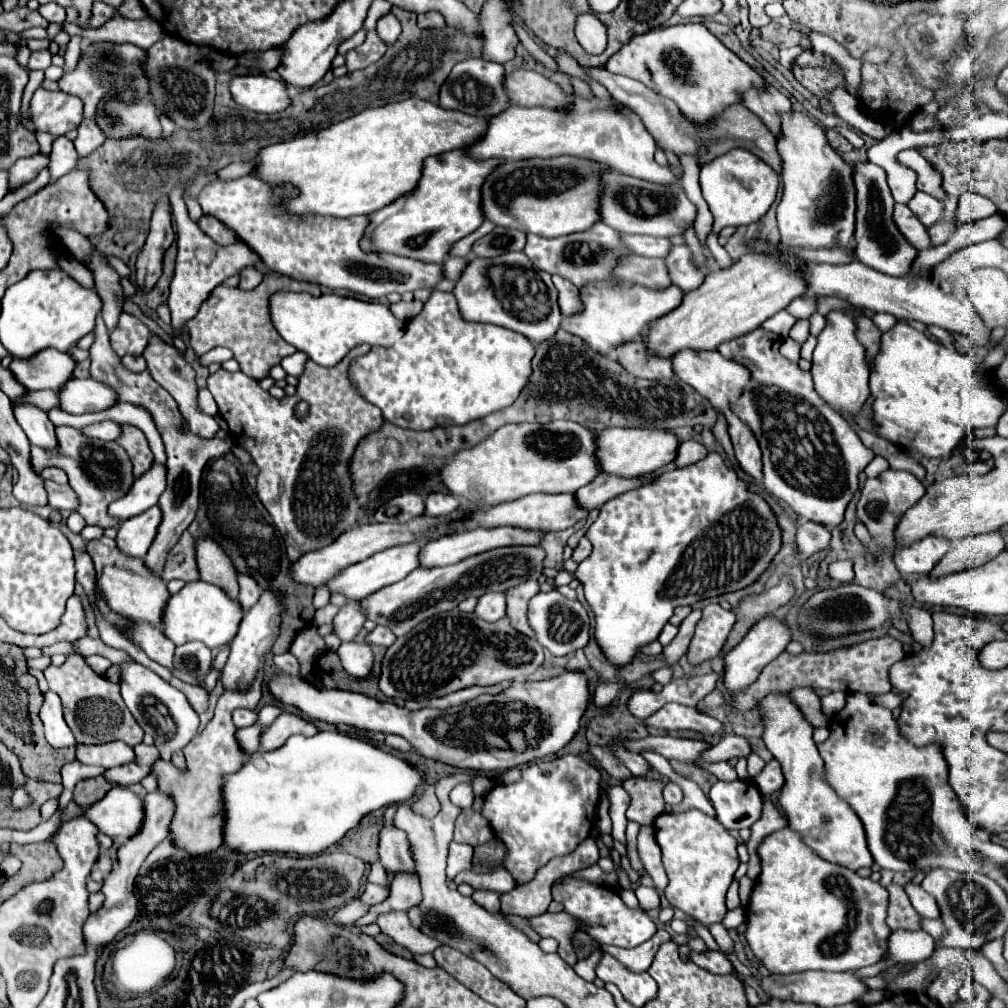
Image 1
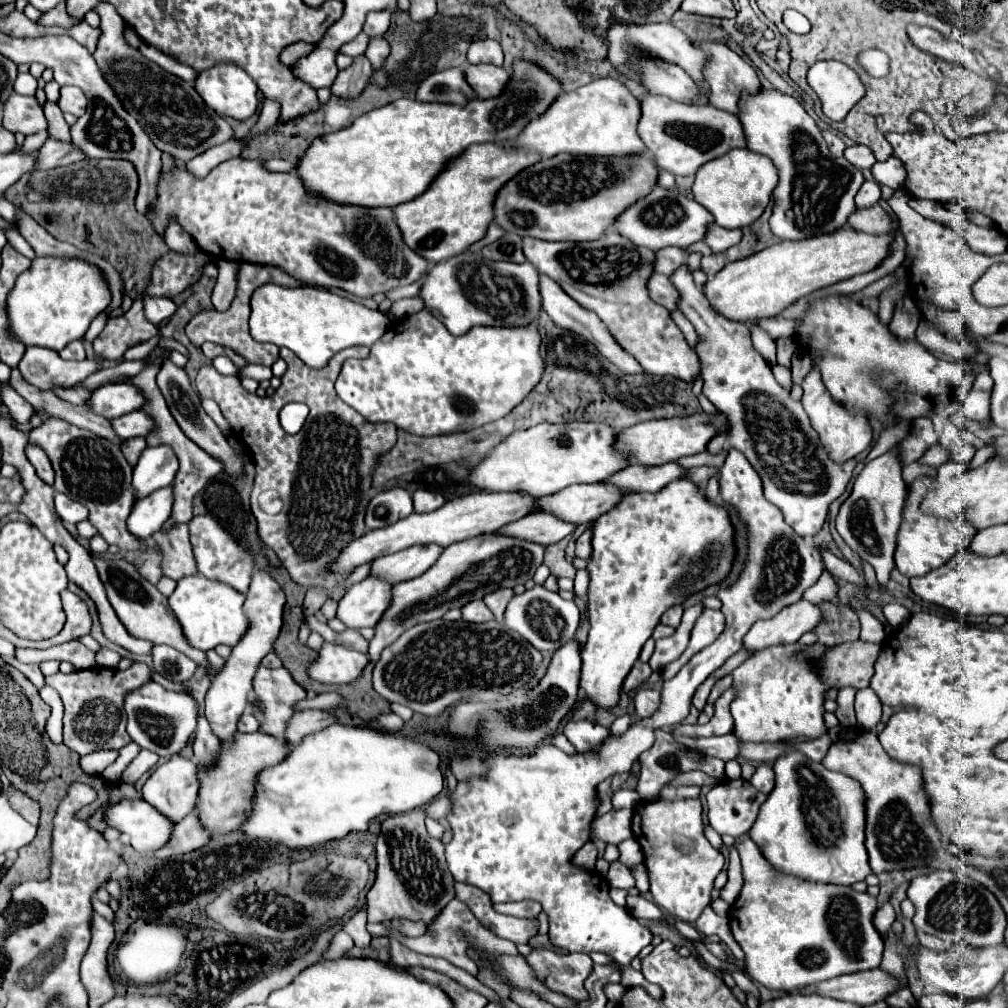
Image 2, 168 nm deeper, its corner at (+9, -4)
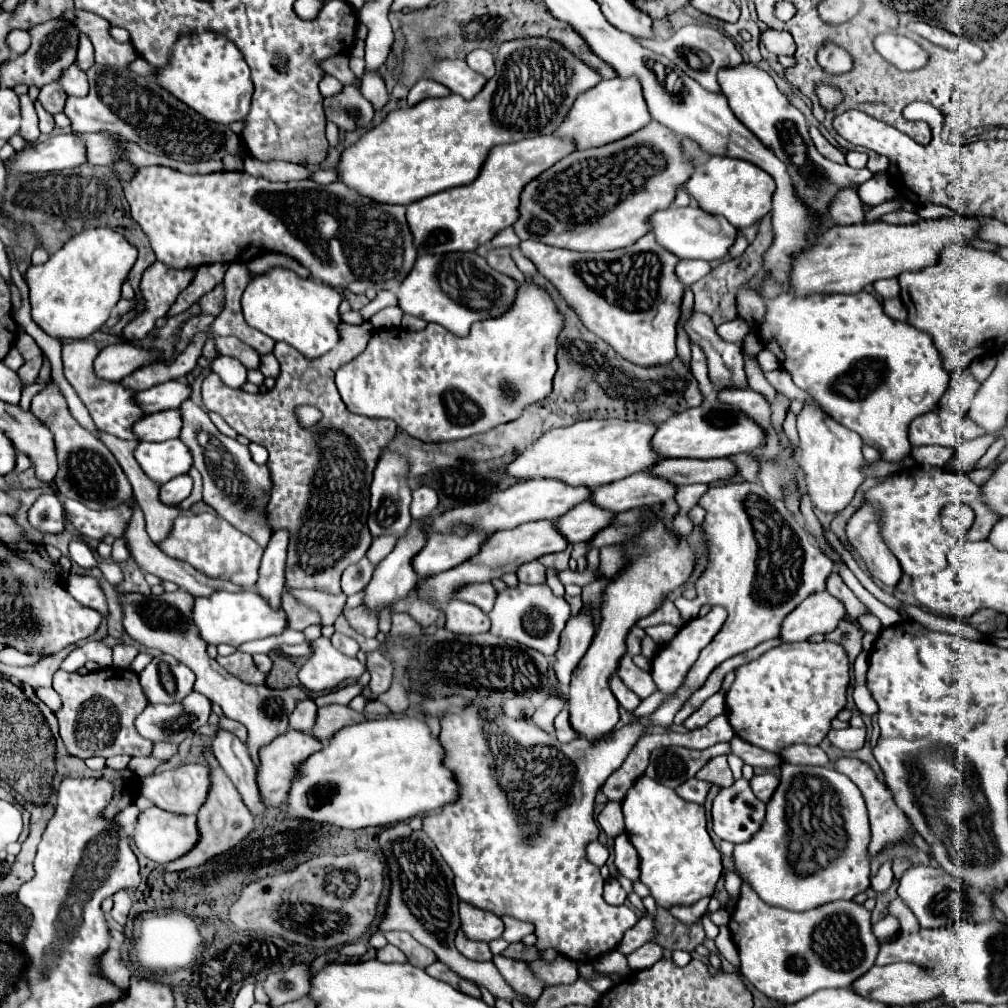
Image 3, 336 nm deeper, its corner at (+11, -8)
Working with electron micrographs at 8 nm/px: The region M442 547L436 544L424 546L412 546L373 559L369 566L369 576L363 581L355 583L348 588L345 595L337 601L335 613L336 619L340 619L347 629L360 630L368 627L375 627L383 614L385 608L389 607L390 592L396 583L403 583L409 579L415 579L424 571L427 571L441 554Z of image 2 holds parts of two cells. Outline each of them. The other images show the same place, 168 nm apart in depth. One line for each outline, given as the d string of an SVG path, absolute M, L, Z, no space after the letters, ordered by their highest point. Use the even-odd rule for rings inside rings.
M436 544L412 546L391 555L377 557L369 566L369 577L393 586L415 579L433 565L442 550Z
M365 577L348 588L337 601L336 619L340 619L347 629L375 627L385 608L389 607L392 587L379 579Z

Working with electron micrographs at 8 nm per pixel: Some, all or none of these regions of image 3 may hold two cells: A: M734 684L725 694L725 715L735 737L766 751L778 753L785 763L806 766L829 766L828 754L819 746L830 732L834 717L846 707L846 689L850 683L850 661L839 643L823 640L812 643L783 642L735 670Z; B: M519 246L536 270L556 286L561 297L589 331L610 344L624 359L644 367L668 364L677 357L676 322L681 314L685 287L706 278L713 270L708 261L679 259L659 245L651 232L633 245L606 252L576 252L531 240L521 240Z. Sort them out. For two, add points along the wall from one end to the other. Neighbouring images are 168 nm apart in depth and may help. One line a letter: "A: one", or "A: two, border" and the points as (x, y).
A: two, border (818, 746), (805, 743), (790, 744), (779, 753)
B: two, border (680, 259), (674, 271), (686, 286)

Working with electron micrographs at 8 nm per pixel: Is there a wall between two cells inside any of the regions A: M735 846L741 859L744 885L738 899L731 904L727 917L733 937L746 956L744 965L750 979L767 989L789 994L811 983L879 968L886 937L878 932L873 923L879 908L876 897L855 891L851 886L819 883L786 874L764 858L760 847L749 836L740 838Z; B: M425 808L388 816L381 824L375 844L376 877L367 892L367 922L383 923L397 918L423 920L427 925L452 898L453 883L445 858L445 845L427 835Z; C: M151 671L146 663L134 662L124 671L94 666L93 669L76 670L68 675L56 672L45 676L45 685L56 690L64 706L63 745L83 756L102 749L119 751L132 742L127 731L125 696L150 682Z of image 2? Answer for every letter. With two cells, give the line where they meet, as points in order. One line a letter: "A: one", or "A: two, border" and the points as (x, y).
A: one
B: one
C: one

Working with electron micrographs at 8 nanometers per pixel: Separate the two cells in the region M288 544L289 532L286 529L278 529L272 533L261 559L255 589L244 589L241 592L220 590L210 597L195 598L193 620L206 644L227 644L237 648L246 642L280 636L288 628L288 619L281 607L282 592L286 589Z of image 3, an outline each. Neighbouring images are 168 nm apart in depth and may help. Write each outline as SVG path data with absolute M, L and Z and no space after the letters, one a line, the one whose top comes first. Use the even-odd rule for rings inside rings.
M278 529L272 533L265 547L255 589L268 600L272 608L280 608L282 592L285 591L285 567L289 532Z
M244 589L241 592L220 590L210 597L195 598L193 607L193 620L204 642L214 646L227 644L237 648L246 642L280 636L288 628L286 617L281 606L272 608L256 589Z

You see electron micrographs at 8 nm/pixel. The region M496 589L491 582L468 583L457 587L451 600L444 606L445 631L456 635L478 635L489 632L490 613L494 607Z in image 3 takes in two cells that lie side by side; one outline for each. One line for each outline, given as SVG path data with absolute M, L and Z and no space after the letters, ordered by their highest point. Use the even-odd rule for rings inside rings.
M491 582L488 583L468 583L461 587L457 587L451 596L451 600L465 601L472 603L475 607L482 609L483 613L490 613L494 607L496 589Z
M450 600L443 608L446 614L445 631L456 635L478 635L489 632L490 619L482 609L465 601Z

